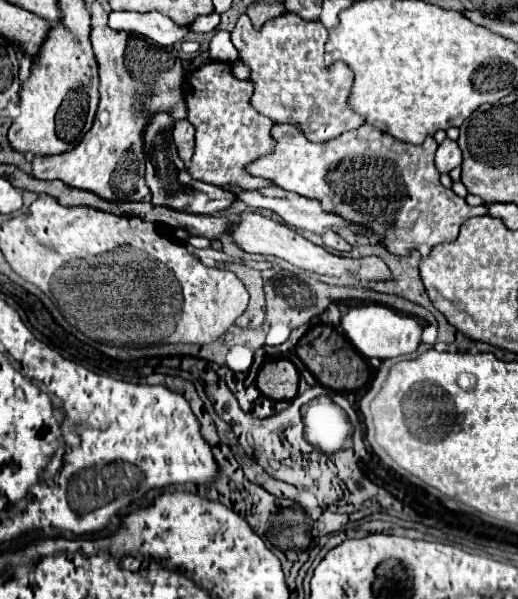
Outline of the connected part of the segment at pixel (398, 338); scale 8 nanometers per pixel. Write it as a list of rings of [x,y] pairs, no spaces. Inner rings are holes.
[[[340,305],[342,311],[342,329],[352,341],[352,345],[368,359],[394,359],[402,355],[410,355],[418,349],[422,327],[414,317],[400,315],[384,305],[358,305],[358,307],[346,307]]]

